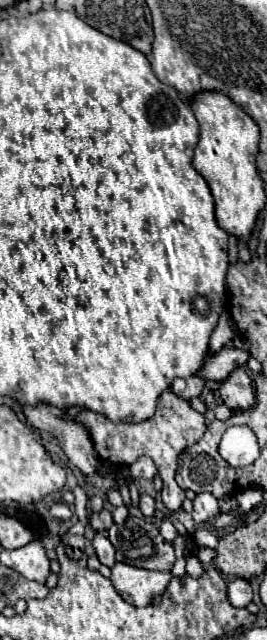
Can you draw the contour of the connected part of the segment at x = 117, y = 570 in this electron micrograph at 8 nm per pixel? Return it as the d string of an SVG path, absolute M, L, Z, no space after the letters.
M115 563L111 569L111 581L119 595L135 607L151 603L153 595L163 593L171 581L171 571L147 571L127 563Z

